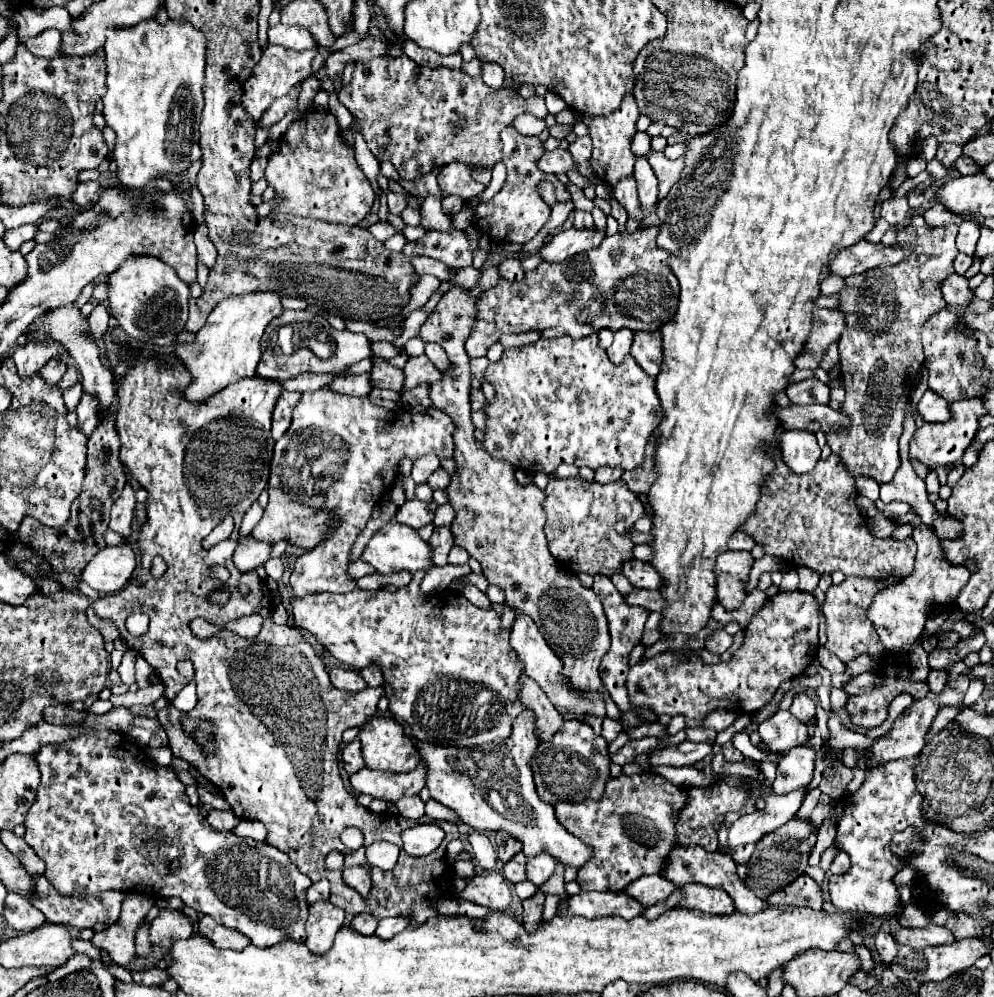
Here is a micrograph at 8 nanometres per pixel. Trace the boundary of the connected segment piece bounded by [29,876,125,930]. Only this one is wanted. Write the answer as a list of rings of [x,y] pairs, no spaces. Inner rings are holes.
[[[33,876],[33,884],[35,884],[35,892],[31,894],[29,900],[33,900],[31,904],[45,914],[47,922],[73,926],[77,930],[79,928],[93,928],[97,922],[113,924],[119,918],[121,902],[125,898],[123,892],[103,892],[103,894],[97,894],[97,896],[65,896],[65,894],[57,892],[53,888],[53,884],[49,884],[49,880],[45,876]]]

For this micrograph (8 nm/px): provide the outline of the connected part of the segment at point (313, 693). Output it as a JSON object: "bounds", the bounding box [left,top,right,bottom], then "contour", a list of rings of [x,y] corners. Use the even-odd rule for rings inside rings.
{"bounds":[91,354,459,926],"contour":[[[137,354],[137,364],[127,372],[127,376],[119,382],[119,416],[117,416],[117,432],[121,436],[121,462],[129,468],[131,476],[141,484],[141,488],[147,490],[147,522],[141,528],[139,534],[139,552],[141,552],[141,570],[139,574],[123,588],[121,592],[108,595],[95,600],[91,606],[95,614],[103,620],[115,622],[123,642],[135,650],[141,652],[143,658],[151,664],[151,668],[159,674],[165,690],[163,696],[167,702],[171,702],[179,690],[187,684],[187,680],[181,680],[179,672],[175,670],[175,664],[183,658],[193,662],[195,668],[195,686],[197,686],[197,706],[189,712],[193,718],[203,718],[211,722],[211,736],[215,740],[215,752],[207,754],[201,744],[191,744],[193,738],[187,738],[187,734],[181,728],[181,716],[183,712],[177,710],[173,704],[167,704],[159,714],[157,720],[167,732],[169,746],[175,756],[187,760],[191,766],[201,772],[205,780],[209,780],[233,806],[233,812],[239,820],[259,820],[265,826],[275,824],[275,830],[269,830],[267,844],[279,848],[285,852],[291,862],[307,874],[311,880],[327,878],[331,882],[331,896],[329,902],[343,908],[347,914],[355,916],[361,912],[373,914],[375,918],[387,918],[387,916],[409,916],[411,926],[423,924],[427,918],[437,916],[435,904],[449,894],[449,884],[453,882],[453,874],[449,874],[449,866],[445,864],[445,848],[453,838],[459,838],[457,824],[437,820],[447,834],[443,838],[443,844],[439,846],[439,852],[431,852],[429,856],[407,856],[405,850],[401,850],[397,866],[391,872],[379,870],[375,866],[369,866],[365,858],[365,846],[377,840],[387,840],[397,846],[401,846],[401,832],[407,828],[417,826],[417,820],[405,820],[401,816],[393,816],[393,822],[385,822],[383,816],[369,814],[359,802],[357,796],[347,792],[337,766],[337,752],[341,746],[341,734],[347,728],[355,728],[365,724],[369,718],[377,714],[377,702],[385,694],[381,688],[365,688],[361,692],[341,692],[329,684],[329,674],[325,670],[323,660],[315,654],[313,646],[303,638],[303,634],[297,628],[289,626],[277,626],[271,620],[271,592],[267,584],[257,576],[255,570],[251,572],[239,572],[235,564],[231,562],[233,550],[239,540],[239,526],[247,512],[247,508],[257,500],[257,496],[267,488],[269,482],[269,464],[273,456],[275,440],[271,438],[271,412],[277,404],[277,398],[281,394],[279,382],[273,380],[261,380],[261,378],[243,378],[235,384],[225,386],[221,392],[215,392],[209,396],[209,400],[203,400],[197,404],[197,410],[187,400],[181,400],[181,388],[189,384],[189,372],[185,366],[171,364],[173,360],[169,356],[159,358],[143,358]],[[225,514],[231,514],[235,520],[235,530],[227,542],[221,542],[211,548],[203,548],[203,538],[209,536],[209,532],[223,520]],[[155,556],[161,556],[167,564],[167,574],[161,580],[153,580],[149,574],[151,562]],[[211,564],[225,564],[231,572],[231,578],[227,582],[211,580],[207,578],[207,570]],[[237,584],[247,584],[249,594],[239,594]],[[213,588],[229,588],[229,604],[209,604],[205,596],[213,592]],[[133,612],[143,612],[149,616],[149,632],[141,638],[131,636],[125,630],[125,618]],[[249,614],[261,614],[265,618],[261,634],[255,640],[243,640],[237,634],[223,630],[223,624],[241,616]],[[193,618],[205,618],[209,624],[217,626],[219,632],[213,634],[207,640],[199,640],[193,636],[189,622]],[[347,826],[357,826],[365,834],[365,846],[359,850],[349,850],[339,840],[339,834]],[[331,850],[339,850],[345,856],[345,868],[347,866],[367,866],[371,870],[373,878],[373,890],[367,900],[363,900],[353,888],[345,886],[341,880],[341,872],[331,872],[325,866],[325,858]]]}

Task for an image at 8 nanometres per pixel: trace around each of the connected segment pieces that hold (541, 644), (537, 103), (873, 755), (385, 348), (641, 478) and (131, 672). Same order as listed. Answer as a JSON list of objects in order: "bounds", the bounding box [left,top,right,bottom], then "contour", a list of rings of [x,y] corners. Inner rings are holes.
[{"bounds":[509,614,605,718],"contour":[[[523,614],[515,616],[513,630],[511,630],[511,640],[509,642],[511,642],[511,648],[517,652],[519,660],[525,664],[525,674],[529,678],[533,678],[541,686],[541,690],[547,694],[547,698],[553,702],[553,706],[557,708],[557,712],[561,716],[573,714],[577,718],[581,718],[581,716],[599,716],[599,718],[605,718],[605,698],[603,698],[601,690],[593,692],[593,696],[577,696],[577,692],[573,692],[569,688],[569,680],[565,680],[561,676],[561,660],[557,660],[557,656],[547,646],[547,642],[543,640],[543,636],[537,630],[535,622],[529,620],[529,616],[523,616]]]},{"bounds":[337,56,549,180],"contour":[[[401,56],[401,60],[393,60],[393,62],[387,62],[387,58],[375,58],[375,60],[357,60],[355,62],[355,70],[353,70],[353,76],[351,76],[351,82],[345,84],[339,92],[337,92],[337,98],[339,102],[353,114],[353,120],[355,120],[355,126],[359,128],[359,132],[363,134],[371,154],[381,162],[381,160],[391,160],[395,170],[399,172],[399,176],[403,180],[419,180],[423,174],[429,174],[431,170],[435,168],[441,168],[441,166],[447,166],[451,162],[463,162],[469,166],[469,170],[477,170],[477,168],[493,168],[499,160],[501,160],[501,138],[499,138],[499,132],[509,126],[513,122],[513,118],[517,114],[523,114],[523,112],[529,112],[533,114],[535,118],[545,118],[549,112],[547,112],[547,106],[545,106],[545,100],[537,96],[537,100],[529,100],[529,98],[521,98],[519,94],[515,92],[507,92],[507,90],[495,90],[495,88],[489,88],[481,78],[473,78],[461,70],[453,70],[453,68],[425,68],[425,66],[417,66],[413,60]]]},{"bounds":[867,662,969,770],"contour":[[[957,662],[948,671],[947,686],[943,688],[941,694],[927,694],[925,698],[921,700],[913,700],[913,704],[909,708],[903,710],[903,714],[893,722],[891,730],[877,738],[875,744],[869,748],[869,758],[867,758],[867,770],[869,768],[877,768],[877,764],[887,764],[889,760],[901,760],[901,758],[909,758],[909,756],[917,756],[921,752],[921,748],[925,746],[925,734],[935,718],[935,714],[939,712],[939,708],[943,706],[961,706],[961,700],[967,692],[967,686],[969,686],[969,680],[957,680],[957,676],[961,676],[961,672],[967,672],[969,668],[963,664],[963,662]]]},{"bounds":[371,342,397,360],"contour":[[[373,342],[371,348],[373,348],[373,354],[375,354],[375,356],[383,356],[385,360],[397,356],[397,350],[393,348],[391,342]]]},{"bounds":[623,436,657,494],"contour":[[[653,436],[645,448],[645,460],[641,466],[623,472],[623,482],[629,486],[631,492],[635,494],[643,494],[649,490],[649,484],[653,484],[653,478],[657,478],[657,472],[653,472]]]},{"bounds":[117,660,135,686],"contour":[[[122,660],[117,671],[123,684],[131,686],[135,683],[135,660]]]}]

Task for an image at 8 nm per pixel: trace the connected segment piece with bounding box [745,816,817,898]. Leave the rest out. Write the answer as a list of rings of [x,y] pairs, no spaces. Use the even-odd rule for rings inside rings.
[[[793,816],[787,824],[783,824],[775,832],[769,832],[769,836],[763,836],[755,844],[755,852],[747,864],[747,880],[745,880],[747,888],[753,890],[759,898],[765,898],[765,896],[785,888],[787,884],[791,884],[799,876],[795,866],[799,866],[799,864],[807,866],[815,840],[817,840],[817,830],[811,828],[809,820],[801,820],[799,816]],[[789,870],[793,874],[793,880],[789,880]]]

